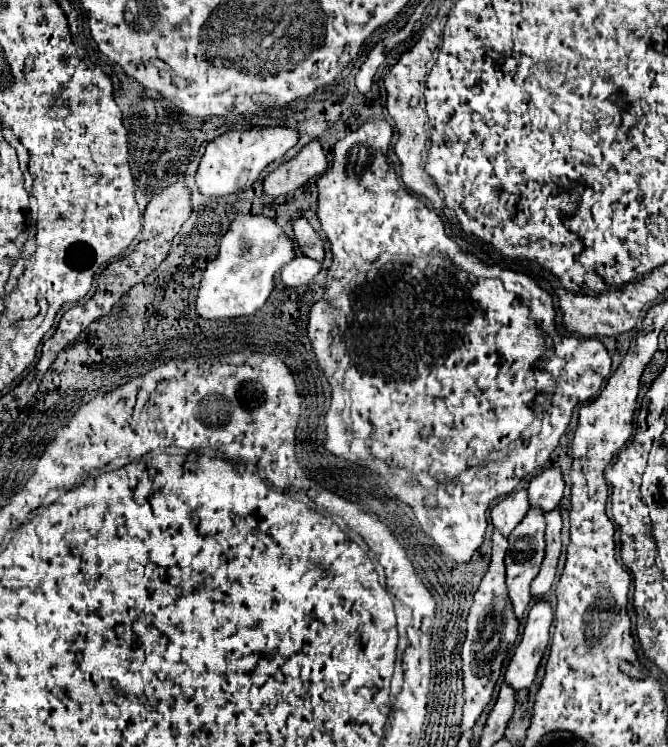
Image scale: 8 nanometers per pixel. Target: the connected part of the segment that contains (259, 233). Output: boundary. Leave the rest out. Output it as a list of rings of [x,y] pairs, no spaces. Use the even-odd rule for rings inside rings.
[[[238,212],[220,242],[218,256],[208,262],[202,274],[202,286],[196,310],[202,318],[234,318],[254,314],[274,288],[274,274],[296,256],[294,242],[276,220],[262,214]]]

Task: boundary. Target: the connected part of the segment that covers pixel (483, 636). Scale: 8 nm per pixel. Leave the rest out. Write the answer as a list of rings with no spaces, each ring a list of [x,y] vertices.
[[[494,530],[492,534],[494,548],[492,548],[492,560],[490,568],[484,574],[480,588],[474,594],[474,604],[468,614],[468,634],[462,644],[462,670],[464,670],[464,718],[462,718],[462,730],[472,728],[474,722],[480,718],[480,714],[486,710],[486,706],[492,700],[492,692],[496,686],[496,680],[500,676],[500,668],[510,652],[510,648],[516,642],[520,620],[514,614],[512,600],[508,596],[506,588],[506,570],[504,570],[504,554],[508,548],[508,540]]]

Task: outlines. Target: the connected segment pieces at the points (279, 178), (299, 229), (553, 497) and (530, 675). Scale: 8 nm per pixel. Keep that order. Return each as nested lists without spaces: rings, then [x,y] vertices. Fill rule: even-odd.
[[[320,140],[308,142],[292,160],[278,166],[264,180],[264,194],[276,198],[294,192],[310,178],[324,174],[328,168],[328,158],[322,150]]]
[[[298,218],[294,222],[294,234],[296,234],[296,244],[306,256],[318,262],[324,260],[324,238],[310,226],[306,218]]]
[[[548,466],[540,474],[532,476],[528,484],[528,496],[532,506],[542,506],[544,512],[552,510],[564,496],[564,478],[558,466]]]
[[[536,600],[536,604],[528,612],[526,626],[522,630],[522,640],[506,666],[506,682],[510,682],[514,690],[528,688],[534,682],[540,660],[550,640],[552,620],[552,604],[548,600]]]

